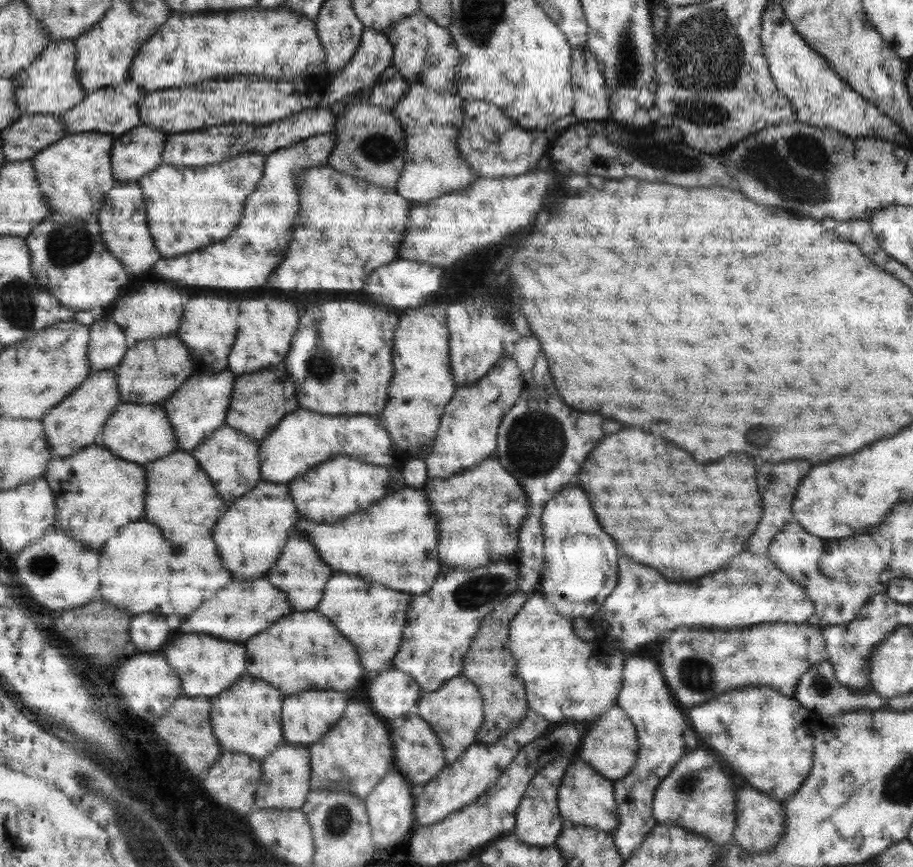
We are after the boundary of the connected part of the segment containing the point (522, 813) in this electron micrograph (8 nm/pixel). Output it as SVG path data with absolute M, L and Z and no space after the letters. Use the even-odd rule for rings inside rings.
M560 756L549 764L542 766L528 782L525 792L515 809L515 824L512 828L513 834L517 835L521 842L539 847L551 847L555 843L563 824L565 824L559 816L556 805L557 791L565 769L570 765L571 761L571 758Z

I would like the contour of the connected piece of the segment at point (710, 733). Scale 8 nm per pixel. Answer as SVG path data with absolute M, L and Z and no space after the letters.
M748 685L741 690L727 694L717 694L709 702L697 704L687 710L687 722L709 748L719 756L722 762L737 772L749 786L757 788L765 795L783 802L801 786L812 765L812 742L814 729L818 727L822 716L803 708L793 696L783 696L771 688L761 685Z

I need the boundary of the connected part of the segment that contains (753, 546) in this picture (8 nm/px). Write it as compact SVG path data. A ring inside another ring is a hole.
M791 460L791 462L779 462L779 464L763 464L761 468L755 470L755 482L757 482L757 492L763 500L763 512L755 528L755 534L749 536L749 552L765 555L773 536L792 519L791 501L797 485L801 483L809 468L811 466L805 460Z

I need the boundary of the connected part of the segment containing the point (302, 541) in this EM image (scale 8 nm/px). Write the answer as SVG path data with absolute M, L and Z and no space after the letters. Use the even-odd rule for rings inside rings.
M295 528L287 535L287 540L281 548L277 562L273 568L269 568L266 572L267 580L285 595L293 611L297 612L311 611L315 608L321 600L323 587L331 573L332 570L329 570L329 567L321 560L315 547L311 546L309 539L305 538L305 535L295 532Z

